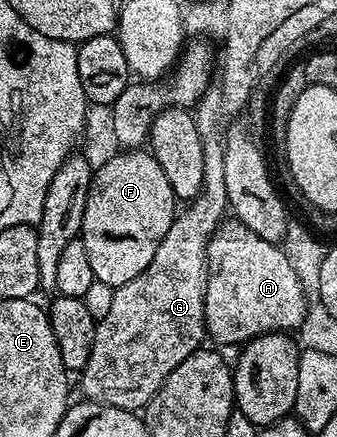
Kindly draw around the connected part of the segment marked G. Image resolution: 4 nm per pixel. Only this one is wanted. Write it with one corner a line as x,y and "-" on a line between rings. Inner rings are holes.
218,87
207,89
198,104
193,106
196,131
200,131
202,150
204,151
204,179
202,191
185,206
186,209
175,216
168,235
160,239
152,263
128,283
117,286
114,290
112,308
104,319
97,321
96,335
92,343
92,355
80,371
82,377
81,396
87,401
101,405
111,405
131,411
141,410
160,391
164,379
188,359
188,355
200,348
207,340
206,320
204,319
204,295
206,294
206,244
228,213
228,187
224,187
224,114
222,112
222,90

